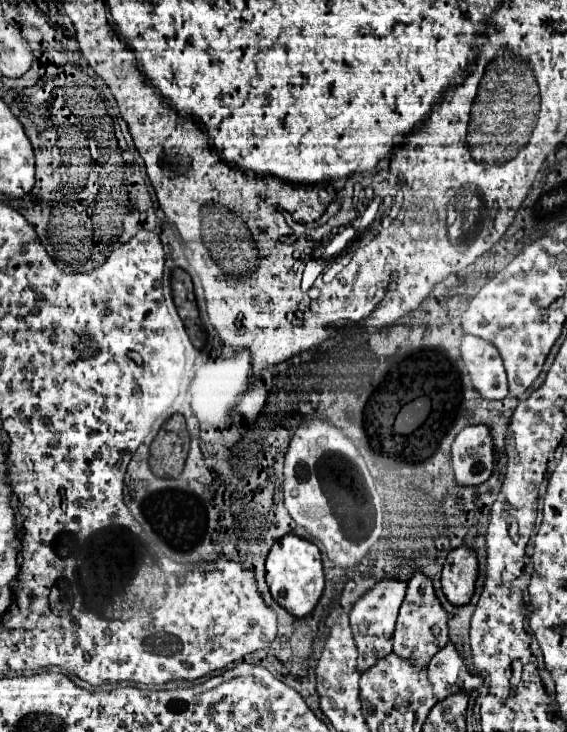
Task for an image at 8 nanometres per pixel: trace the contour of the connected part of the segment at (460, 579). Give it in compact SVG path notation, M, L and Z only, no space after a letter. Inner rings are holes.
M468 546L454 548L442 568L442 592L452 606L464 606L474 594L478 562Z

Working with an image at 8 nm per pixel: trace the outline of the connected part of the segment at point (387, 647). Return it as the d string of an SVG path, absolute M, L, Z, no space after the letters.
M382 580L372 590L368 590L350 612L350 628L354 634L354 642L358 648L358 670L366 672L378 660L386 658L392 652L392 634L398 616L398 608L402 604L406 592L406 582L400 580Z

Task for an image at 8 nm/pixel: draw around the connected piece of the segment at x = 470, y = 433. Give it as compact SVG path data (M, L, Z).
M466 426L452 442L450 466L460 486L486 482L494 466L494 444L486 426Z

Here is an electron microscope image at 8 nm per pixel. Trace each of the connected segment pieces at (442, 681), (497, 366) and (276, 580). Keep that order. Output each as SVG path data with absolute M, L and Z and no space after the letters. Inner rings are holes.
M448 642L428 664L428 680L438 700L444 700L456 692L472 692L482 684L480 676L472 676L456 648Z
M464 336L460 342L460 356L480 396L488 400L502 400L508 396L506 370L498 350L494 350L490 342L486 344L482 338Z
M294 534L280 538L266 558L266 582L272 592L272 598L282 608L286 608L294 618L306 618L316 608L324 592L324 572L322 572L320 550L312 542L298 538Z

